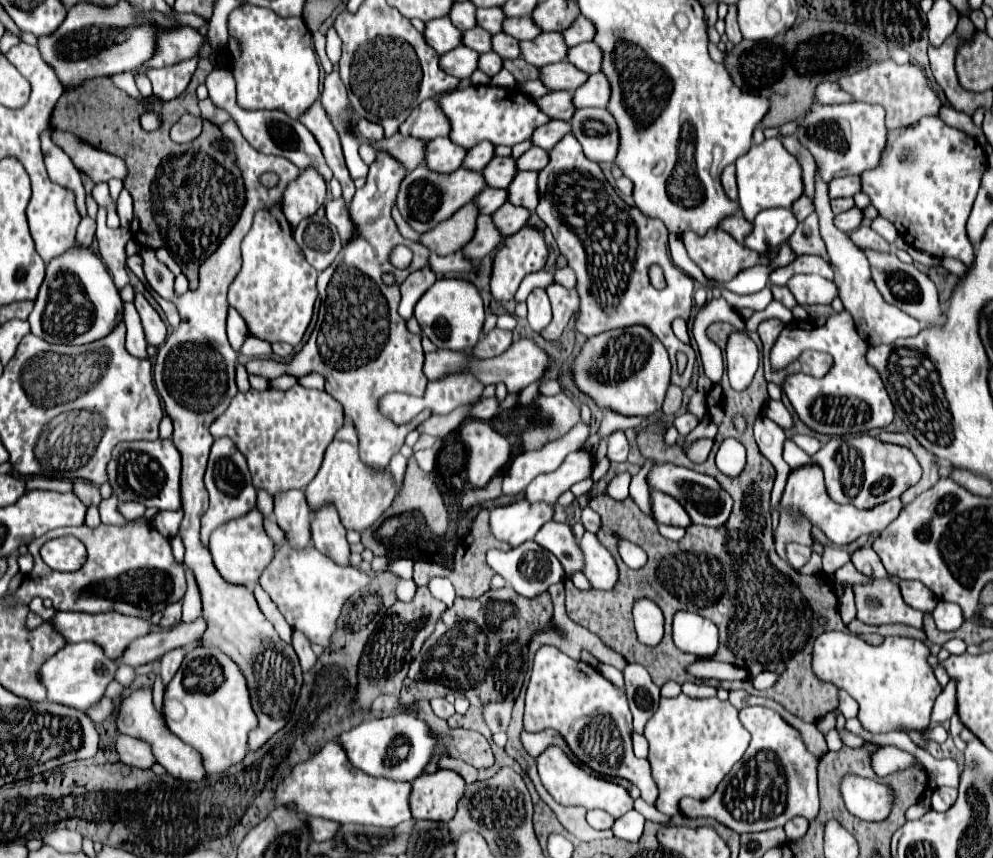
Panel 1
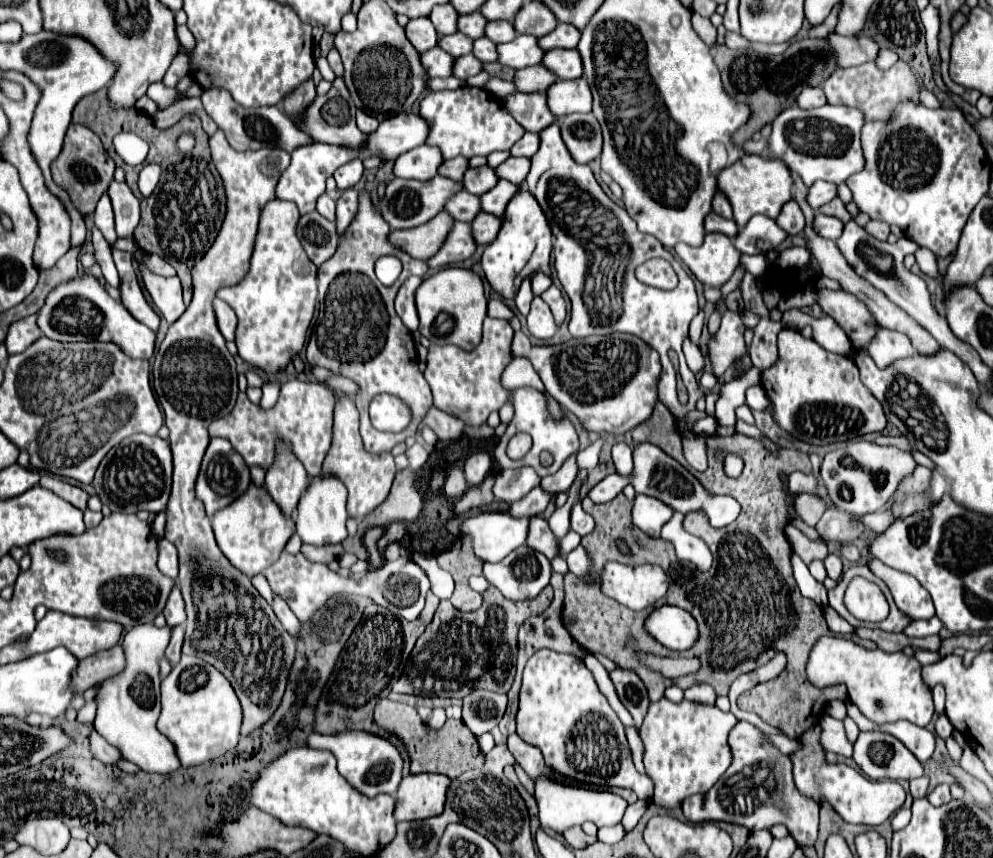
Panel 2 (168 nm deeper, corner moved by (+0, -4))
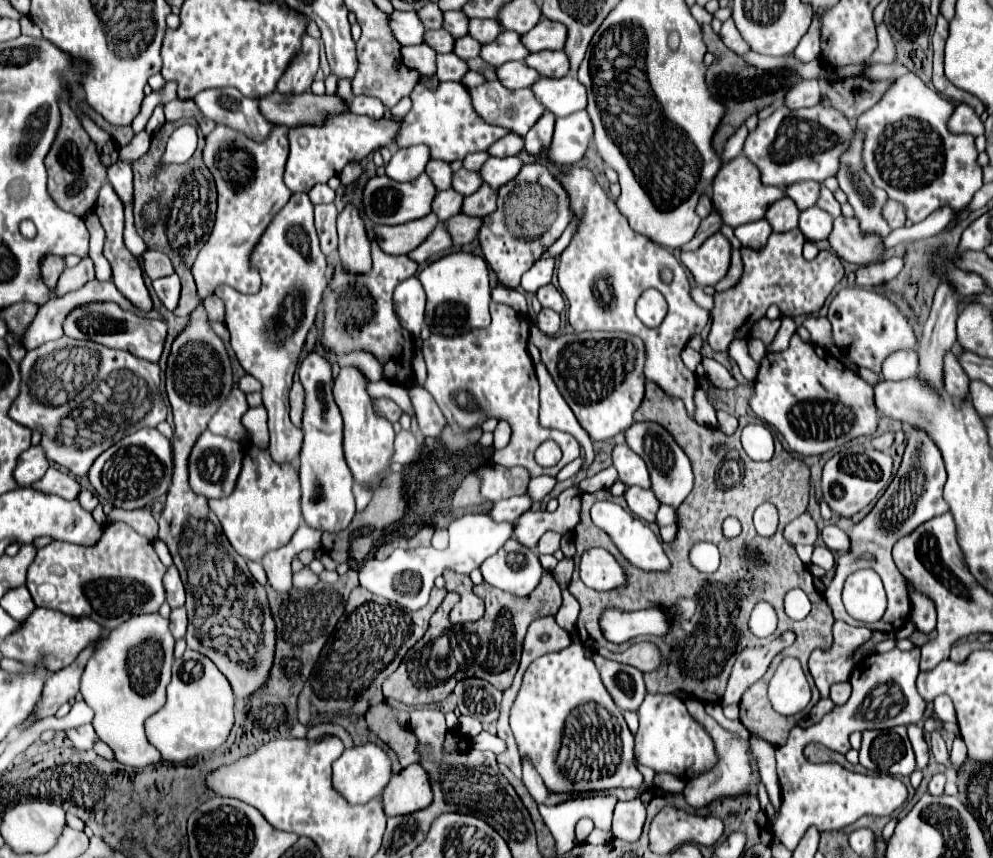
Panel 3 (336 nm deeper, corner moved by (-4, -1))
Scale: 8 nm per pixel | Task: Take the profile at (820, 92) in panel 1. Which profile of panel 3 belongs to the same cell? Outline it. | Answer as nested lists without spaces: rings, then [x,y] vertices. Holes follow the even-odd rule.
[[[801,80],[795,86],[791,86],[785,94],[785,106],[795,110],[795,108],[809,108],[819,104],[821,98],[821,88],[817,80]]]

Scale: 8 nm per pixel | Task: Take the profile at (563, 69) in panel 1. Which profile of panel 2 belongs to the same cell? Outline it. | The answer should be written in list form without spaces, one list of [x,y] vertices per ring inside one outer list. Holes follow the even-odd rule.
[[[533,65],[515,73],[515,85],[523,93],[545,93],[555,81],[557,75],[551,73],[545,65]]]

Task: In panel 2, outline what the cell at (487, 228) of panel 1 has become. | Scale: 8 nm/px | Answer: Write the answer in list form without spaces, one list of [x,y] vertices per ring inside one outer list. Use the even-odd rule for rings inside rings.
[[[455,223],[455,229],[451,229],[451,237],[447,237],[443,249],[439,249],[439,253],[435,257],[429,259],[431,269],[439,269],[439,267],[449,267],[453,263],[461,263],[465,259],[469,259],[477,249],[477,243],[471,235],[471,223]]]

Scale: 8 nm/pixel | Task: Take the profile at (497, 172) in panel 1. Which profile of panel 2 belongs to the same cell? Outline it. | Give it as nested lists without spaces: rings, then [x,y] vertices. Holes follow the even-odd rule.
[[[489,165],[475,167],[475,169],[467,169],[467,173],[463,177],[465,191],[475,193],[475,195],[487,193],[489,189],[493,189],[497,185],[497,181],[499,181],[499,177],[497,177],[495,169],[491,169]]]

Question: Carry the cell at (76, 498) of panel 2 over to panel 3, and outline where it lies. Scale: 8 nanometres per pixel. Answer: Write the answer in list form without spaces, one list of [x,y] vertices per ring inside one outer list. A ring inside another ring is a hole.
[[[49,468],[45,472],[45,476],[37,482],[31,484],[35,490],[41,490],[45,494],[57,494],[65,500],[75,500],[77,494],[79,494],[79,484],[75,478],[71,478],[69,474],[57,470],[57,468]]]

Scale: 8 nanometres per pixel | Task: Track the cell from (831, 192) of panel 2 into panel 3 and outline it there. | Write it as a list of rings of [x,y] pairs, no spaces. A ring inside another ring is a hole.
[[[795,182],[785,188],[785,194],[797,204],[799,210],[815,206],[815,198],[819,198],[819,182]]]

